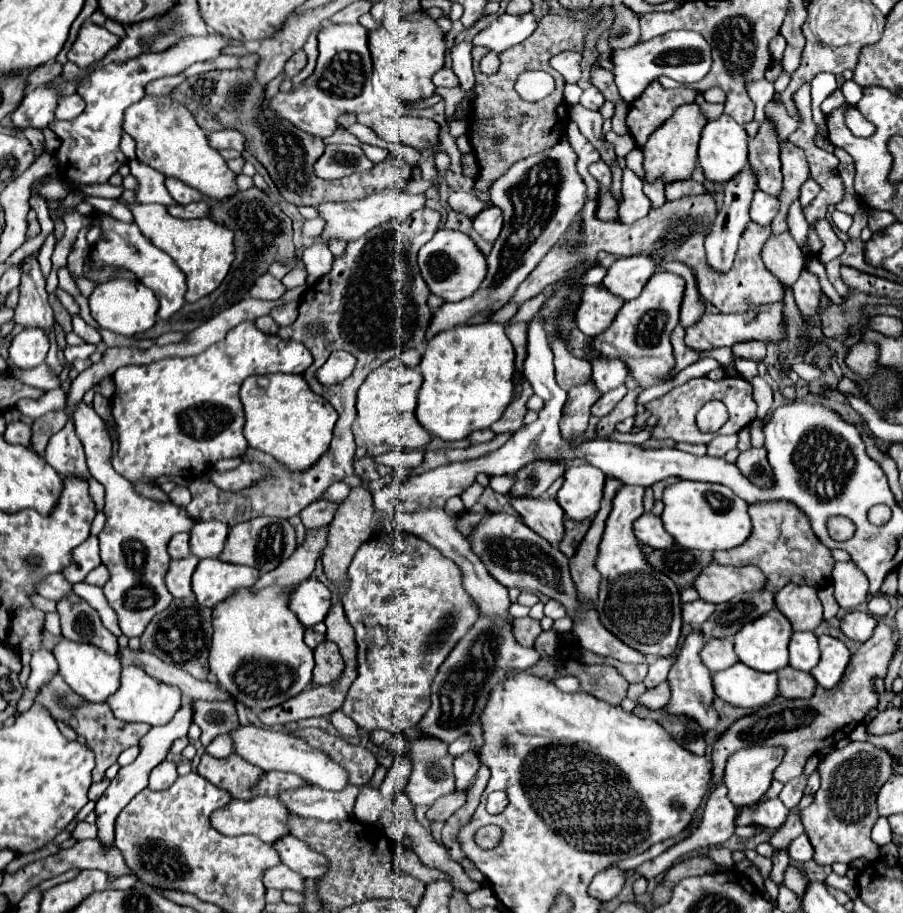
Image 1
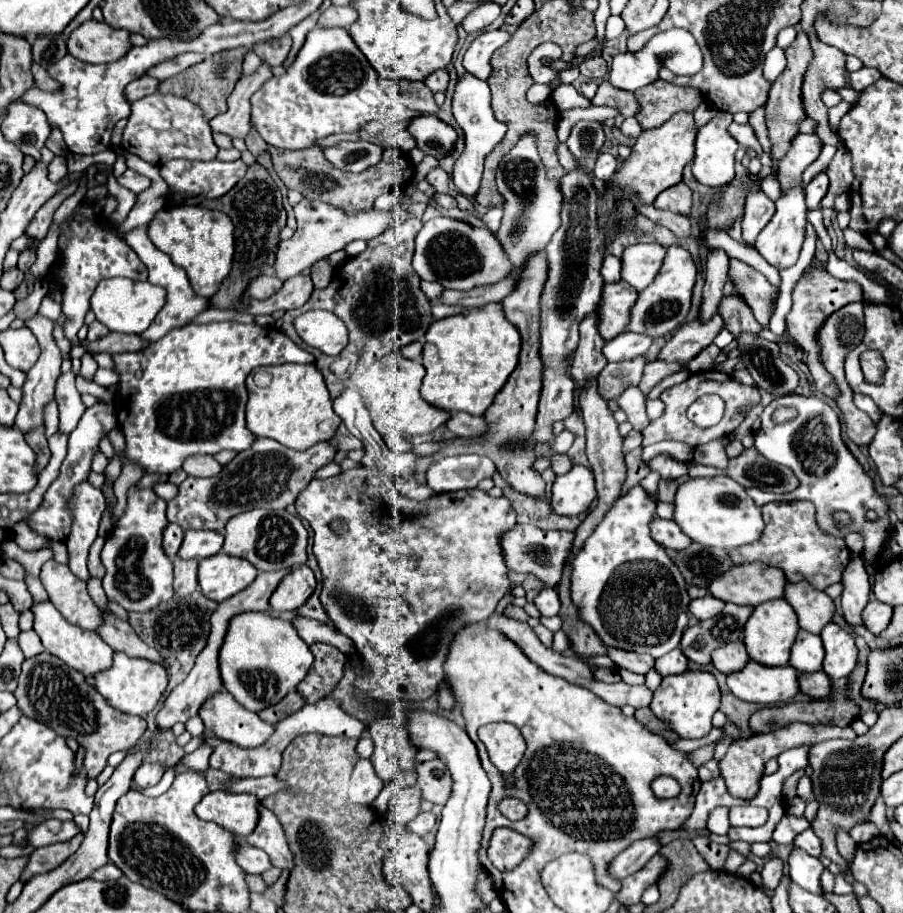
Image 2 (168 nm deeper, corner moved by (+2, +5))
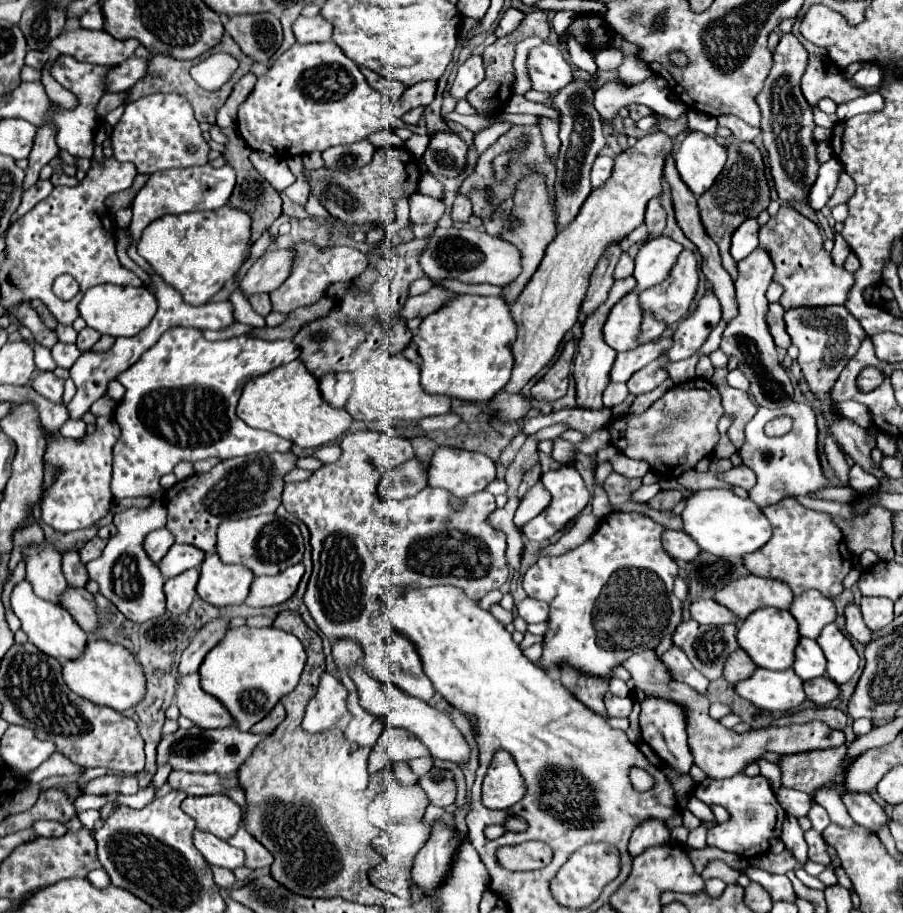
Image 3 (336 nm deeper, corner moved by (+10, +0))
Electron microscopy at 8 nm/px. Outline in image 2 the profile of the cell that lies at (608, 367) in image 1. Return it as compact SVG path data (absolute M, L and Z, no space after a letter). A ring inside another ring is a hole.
M621 333L611 341L605 341L601 353L609 363L619 363L619 361L629 361L639 355L643 355L651 345L651 339L645 335L631 335L631 333Z

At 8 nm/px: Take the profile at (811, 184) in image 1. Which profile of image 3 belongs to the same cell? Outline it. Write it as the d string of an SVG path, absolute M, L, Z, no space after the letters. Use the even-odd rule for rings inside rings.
M831 158L821 166L815 188L811 188L811 196L809 196L809 204L813 210L821 210L827 204L827 200L833 194L833 188L837 186L841 172L843 172L843 164L839 164L837 158Z

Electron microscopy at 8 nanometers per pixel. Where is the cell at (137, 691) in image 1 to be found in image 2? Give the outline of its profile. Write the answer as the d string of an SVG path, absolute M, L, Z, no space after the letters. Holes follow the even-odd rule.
M123 653L113 655L113 667L109 671L95 675L95 689L105 699L109 699L109 703L115 709L127 715L139 715L139 717L147 717L155 709L155 705L159 703L159 699L167 689L167 683L169 683L167 669L157 667L153 663L143 663L141 659L131 659Z

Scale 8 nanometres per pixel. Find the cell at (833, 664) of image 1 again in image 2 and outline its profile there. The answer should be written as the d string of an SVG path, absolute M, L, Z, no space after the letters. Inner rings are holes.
M829 623L821 631L821 639L825 647L823 671L829 675L831 681L849 677L849 673L857 665L857 647L853 637L847 631L843 631L839 625Z

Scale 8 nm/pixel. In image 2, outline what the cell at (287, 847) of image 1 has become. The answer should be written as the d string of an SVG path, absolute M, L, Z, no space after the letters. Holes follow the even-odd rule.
M259 807L259 809L261 809L259 823L257 823L255 831L247 837L247 843L263 849L271 857L271 863L275 867L293 869L295 859L293 859L293 853L289 849L289 843L287 843L287 837L285 837L285 831L283 831L279 819L265 807Z

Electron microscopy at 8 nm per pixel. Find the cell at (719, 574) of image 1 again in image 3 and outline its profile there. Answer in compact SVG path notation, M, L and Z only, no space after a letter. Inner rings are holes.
M747 576L727 584L727 588L715 594L715 600L731 608L739 618L747 618L757 608L773 606L779 610L789 610L793 602L793 592L787 584L779 580L767 580L761 576Z

